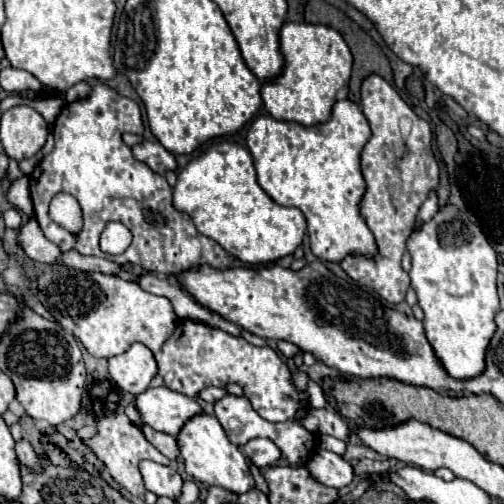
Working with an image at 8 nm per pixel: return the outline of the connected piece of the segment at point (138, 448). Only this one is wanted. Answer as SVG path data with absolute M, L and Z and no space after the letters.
M120 414L120 416L106 416L104 420L100 420L98 434L94 438L90 438L86 444L106 464L106 468L112 474L112 478L118 484L122 484L134 496L142 496L144 494L144 482L142 482L140 470L138 470L138 462L142 458L148 458L148 460L154 460L154 462L160 462L160 464L170 464L170 460L166 456L162 456L152 444L148 444L148 440L144 440L142 430L136 428L124 414Z

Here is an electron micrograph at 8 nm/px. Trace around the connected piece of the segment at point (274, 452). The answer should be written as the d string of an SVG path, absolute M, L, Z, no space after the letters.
M268 438L250 440L250 442L244 446L244 452L252 458L252 462L254 462L260 470L272 466L272 464L282 456L280 448L278 448L272 440L268 440Z

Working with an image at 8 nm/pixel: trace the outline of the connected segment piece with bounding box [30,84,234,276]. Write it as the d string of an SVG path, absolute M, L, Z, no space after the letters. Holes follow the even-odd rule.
M94 84L90 96L62 108L52 130L56 146L30 174L34 212L44 236L62 252L76 250L82 256L106 256L118 264L138 264L148 272L168 276L178 276L202 264L216 270L230 268L234 258L218 242L200 234L186 212L174 210L170 184L132 156L132 150L122 142L124 132L144 132L140 106L108 84ZM60 192L74 196L82 208L84 226L76 234L68 232L48 216L50 200ZM112 220L122 222L134 236L128 250L118 256L104 254L98 246L104 226ZM158 220L164 220L164 224Z

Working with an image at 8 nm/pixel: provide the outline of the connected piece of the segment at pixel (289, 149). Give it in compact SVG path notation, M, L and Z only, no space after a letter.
M338 100L332 106L330 120L314 126L302 126L298 122L276 120L272 116L258 116L246 134L246 146L254 158L254 166L258 172L258 184L262 190L282 206L294 206L302 210L308 222L310 248L320 260L340 262L346 254L356 252L364 256L372 256L376 252L374 236L368 230L364 218L358 212L360 196L364 194L364 178L360 176L360 148L368 142L368 120L364 118L358 104L352 100Z

